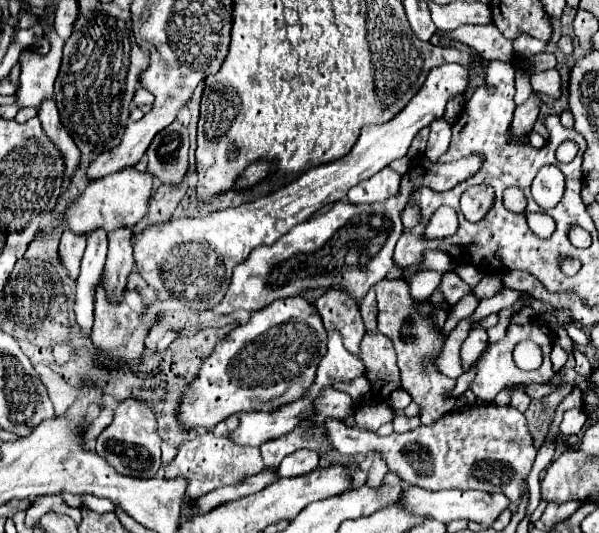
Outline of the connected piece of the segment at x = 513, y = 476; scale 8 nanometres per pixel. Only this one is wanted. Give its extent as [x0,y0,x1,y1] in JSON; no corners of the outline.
[324,404,536,506]

